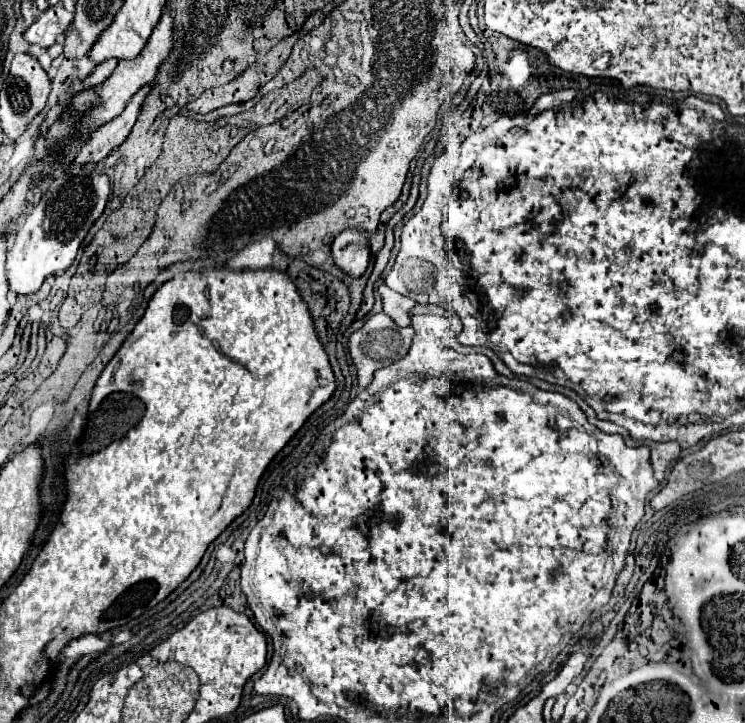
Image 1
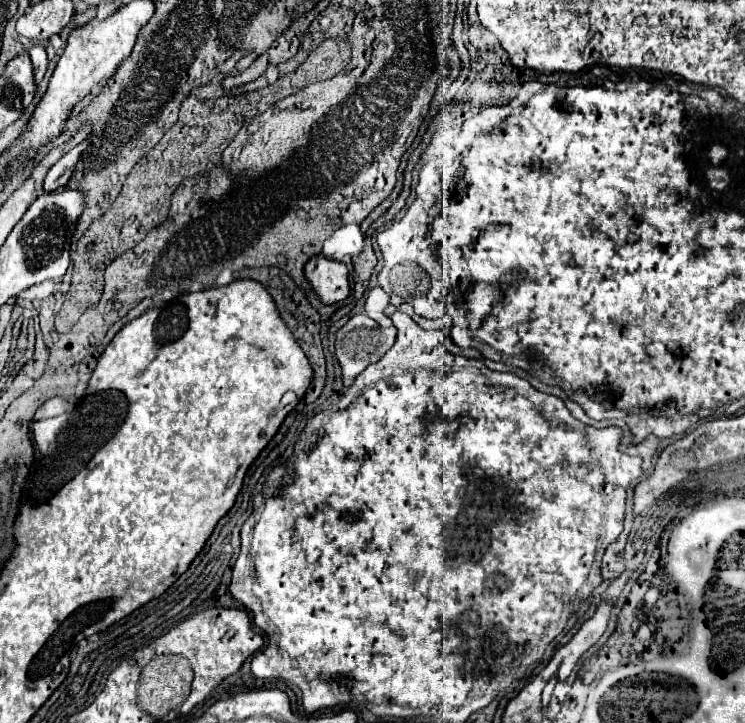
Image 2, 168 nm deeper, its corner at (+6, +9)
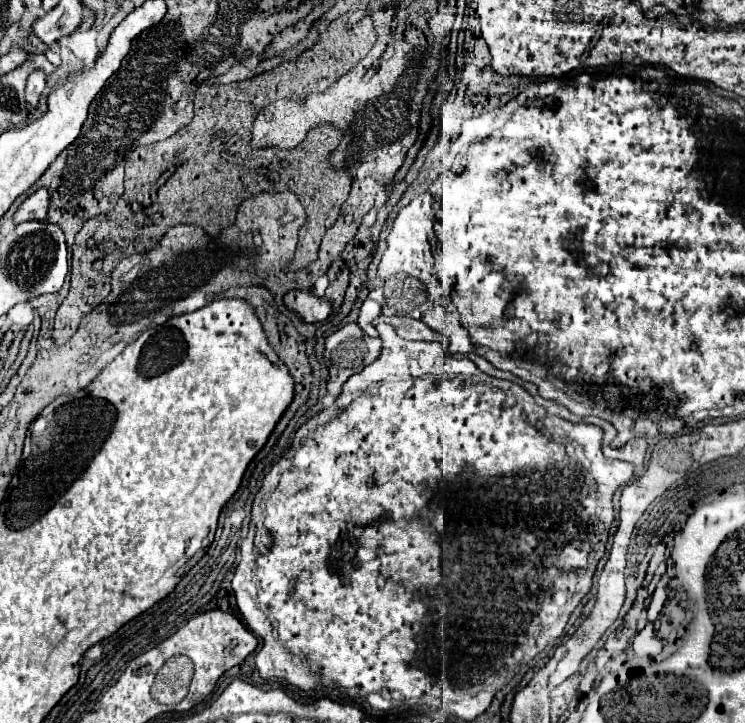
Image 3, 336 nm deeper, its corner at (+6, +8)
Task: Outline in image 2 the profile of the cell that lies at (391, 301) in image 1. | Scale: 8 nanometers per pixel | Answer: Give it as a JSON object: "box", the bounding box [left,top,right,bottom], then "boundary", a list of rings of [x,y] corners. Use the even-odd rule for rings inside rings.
{"box":[366,285,392,327],"boundary":[[[380,285],[374,287],[366,297],[366,315],[370,315],[378,325],[390,327],[392,319],[384,315],[384,309],[388,303],[390,303],[390,295],[384,289],[380,289]]]}

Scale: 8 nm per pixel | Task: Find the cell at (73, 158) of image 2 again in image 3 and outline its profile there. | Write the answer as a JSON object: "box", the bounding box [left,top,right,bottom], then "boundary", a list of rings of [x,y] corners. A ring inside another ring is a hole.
{"box":[12,188,48,224],"boundary":[[[40,188],[22,202],[22,206],[16,210],[12,220],[14,220],[14,224],[22,224],[28,220],[42,222],[46,218],[46,212],[48,212],[48,192],[44,188]]]}

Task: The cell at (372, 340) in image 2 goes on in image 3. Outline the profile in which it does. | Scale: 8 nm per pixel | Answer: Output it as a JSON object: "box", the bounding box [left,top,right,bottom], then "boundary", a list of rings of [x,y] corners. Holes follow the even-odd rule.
{"box":[324,324,382,396],"boundary":[[[346,324],[324,340],[324,362],[328,366],[326,390],[338,396],[342,384],[364,366],[372,364],[382,350],[380,338],[368,338],[358,324]]]}

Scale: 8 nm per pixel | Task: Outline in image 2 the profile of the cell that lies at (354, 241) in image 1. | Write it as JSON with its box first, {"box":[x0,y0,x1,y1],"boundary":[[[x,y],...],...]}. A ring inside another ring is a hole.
{"box":[304,253,350,303],"boundary":[[[318,253],[306,263],[304,273],[314,291],[320,295],[322,303],[344,301],[350,293],[348,265],[344,261],[334,261]]]}

